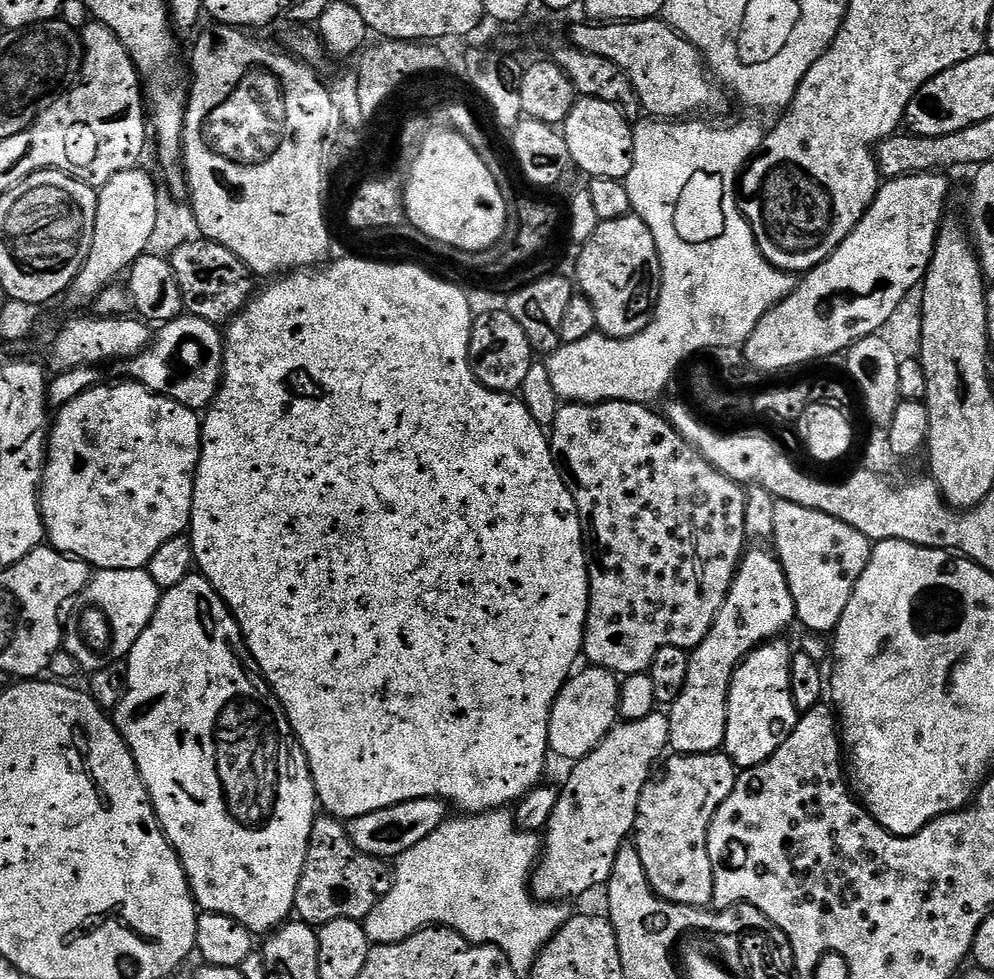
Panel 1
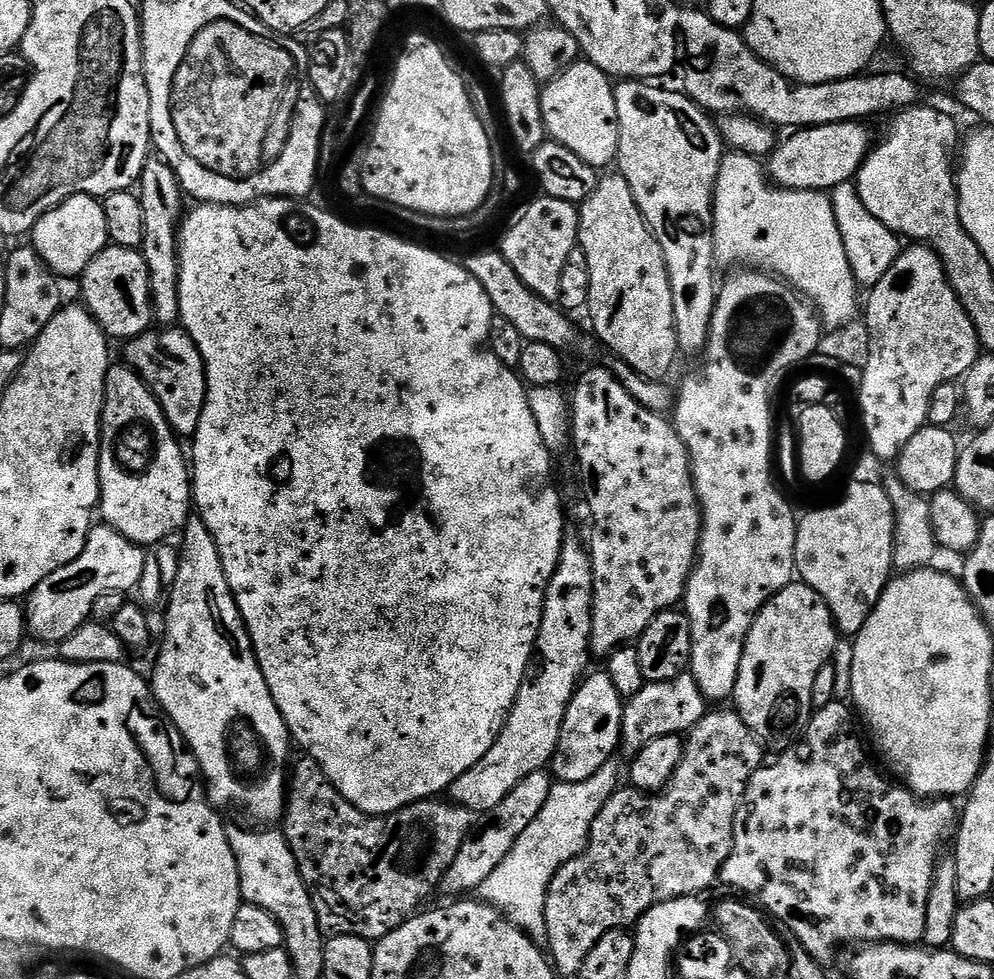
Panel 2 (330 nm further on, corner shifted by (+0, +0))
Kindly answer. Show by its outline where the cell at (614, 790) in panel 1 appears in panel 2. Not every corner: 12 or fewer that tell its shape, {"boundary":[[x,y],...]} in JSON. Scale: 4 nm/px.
{"boundary":[[691,674],[627,697],[620,748],[686,734],[709,711]]}

